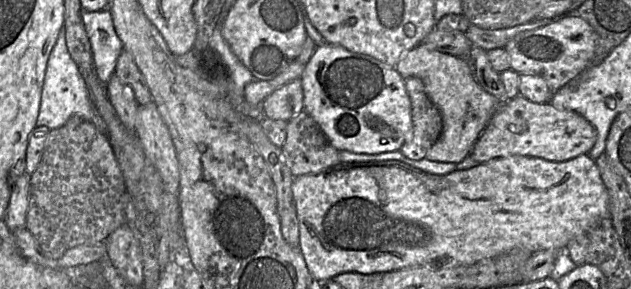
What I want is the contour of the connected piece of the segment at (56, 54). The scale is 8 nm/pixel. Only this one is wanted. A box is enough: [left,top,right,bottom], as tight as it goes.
[36,22,94,130]

